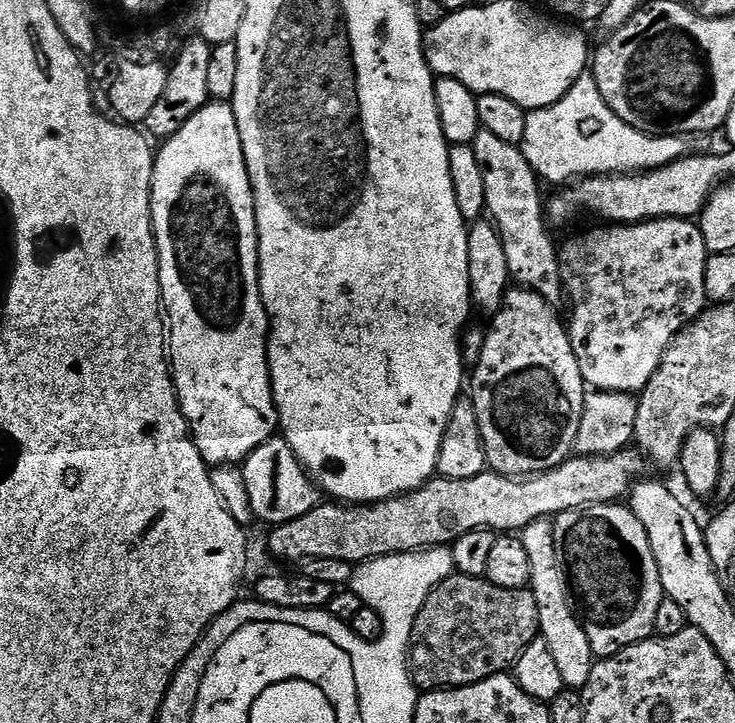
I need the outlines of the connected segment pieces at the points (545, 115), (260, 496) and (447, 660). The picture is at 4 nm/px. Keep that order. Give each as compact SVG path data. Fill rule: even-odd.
M585 74L576 81L576 84L572 89L565 94L557 104L552 104L549 108L538 108L528 112L528 122L526 128L526 134L524 135L523 149L524 156L527 157L537 176L548 180L552 184L560 184L563 180L572 180L575 176L579 178L591 178L593 176L599 176L601 174L639 174L647 172L653 168L665 168L667 164L672 164L676 160L682 160L686 156L690 156L701 151L700 148L704 144L705 137L697 134L695 136L662 136L659 134L649 134L647 132L640 131L639 128L635 128L632 124L627 124L622 117L615 112L612 107L609 106L606 98L600 92L600 87L596 85L595 79L591 75Z
M273 438L255 448L248 459L243 461L242 475L246 482L246 490L250 494L253 517L257 521L265 520L268 526L302 518L302 514L310 514L310 510L317 506L317 485L300 463L300 459L292 451L286 450L283 439Z
M453 574L433 589L425 600L412 628L410 671L421 693L440 688L461 688L507 673L538 640L540 615L538 602L528 588L494 586L486 578Z

